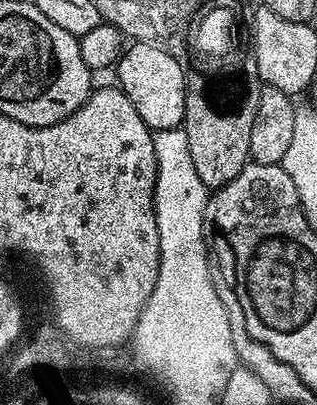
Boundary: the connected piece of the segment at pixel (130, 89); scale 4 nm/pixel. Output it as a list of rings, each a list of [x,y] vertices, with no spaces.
[[[138,41],[125,48],[114,66],[114,74],[120,80],[117,81],[119,89],[128,96],[130,103],[134,103],[134,111],[142,115],[148,128],[153,131],[175,129],[184,124],[186,72],[180,64],[181,58]]]

